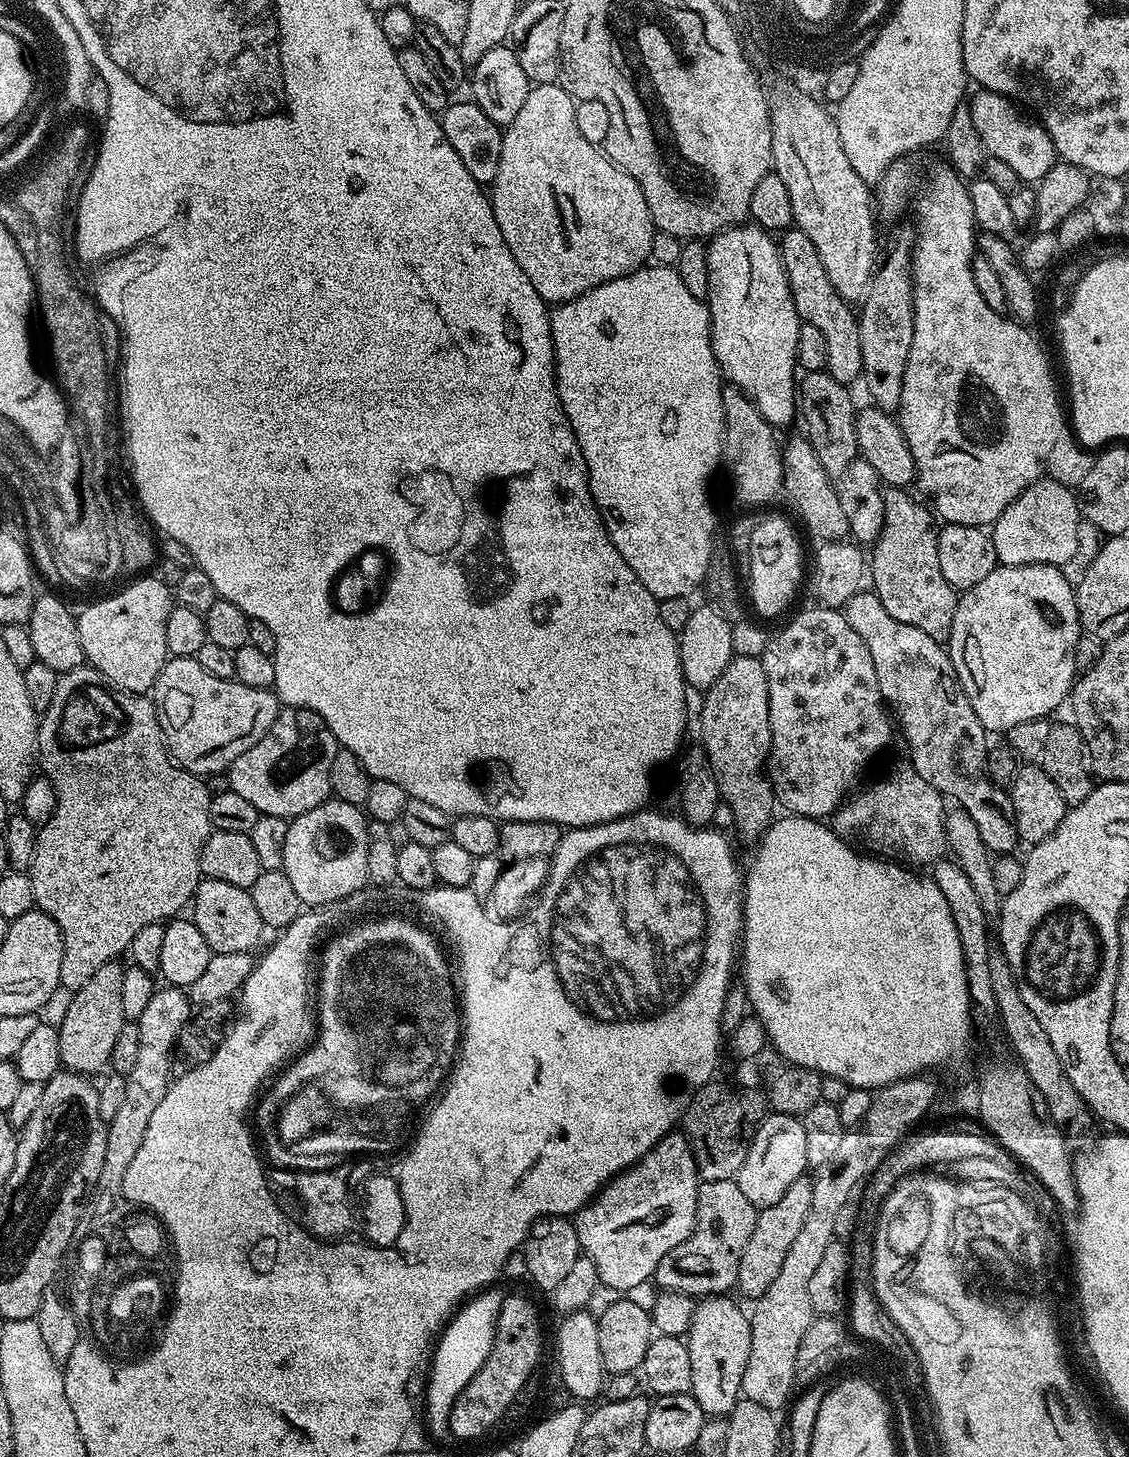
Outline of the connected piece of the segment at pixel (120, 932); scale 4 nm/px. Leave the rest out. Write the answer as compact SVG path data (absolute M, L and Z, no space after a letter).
M85 666L63 673L58 682L58 690L54 690L54 702L42 713L36 729L36 751L38 764L43 775L54 782L54 790L58 794L58 806L50 818L50 822L39 825L36 833L36 849L32 859L30 875L34 886L36 908L45 912L60 928L64 939L62 954L62 974L60 987L73 990L86 986L90 978L107 964L113 963L120 955L127 953L132 946L134 934L147 924L167 922L189 907L190 901L200 885L200 851L210 835L208 811L212 796L208 785L195 772L188 772L172 759L164 746L164 736L160 732L160 723L156 717L156 705L147 695L134 692L121 692L120 689L106 686L106 681L95 668Z

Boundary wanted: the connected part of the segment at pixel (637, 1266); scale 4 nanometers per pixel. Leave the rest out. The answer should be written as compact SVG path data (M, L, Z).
M669 1134L637 1164L613 1176L575 1213L581 1253L594 1262L594 1270L598 1270L605 1289L613 1288L616 1294L626 1294L630 1286L642 1286L655 1277L658 1262L662 1262L674 1246L686 1242L694 1230L701 1183L687 1136Z

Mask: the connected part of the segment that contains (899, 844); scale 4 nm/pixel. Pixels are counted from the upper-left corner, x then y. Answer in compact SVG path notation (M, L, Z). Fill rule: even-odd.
M911 766L896 768L889 776L882 777L877 784L863 788L832 813L832 831L853 841L864 840L865 846L868 847L865 849L877 857L891 858L909 865L927 865L945 851L945 797Z

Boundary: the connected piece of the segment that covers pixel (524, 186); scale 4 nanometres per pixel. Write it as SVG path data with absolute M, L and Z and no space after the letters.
M559 83L535 85L522 102L518 118L503 129L502 158L496 180L490 185L498 230L502 230L510 254L522 266L522 274L530 278L534 290L549 306L564 304L645 267L654 231L638 182L584 137L576 121L576 107L577 101Z

